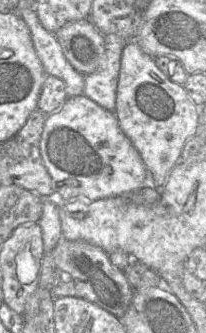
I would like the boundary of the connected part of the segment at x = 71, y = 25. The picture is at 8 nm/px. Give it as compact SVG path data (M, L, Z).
M89 20L68 22L55 36L72 67L83 75L96 72L105 57L105 35Z

